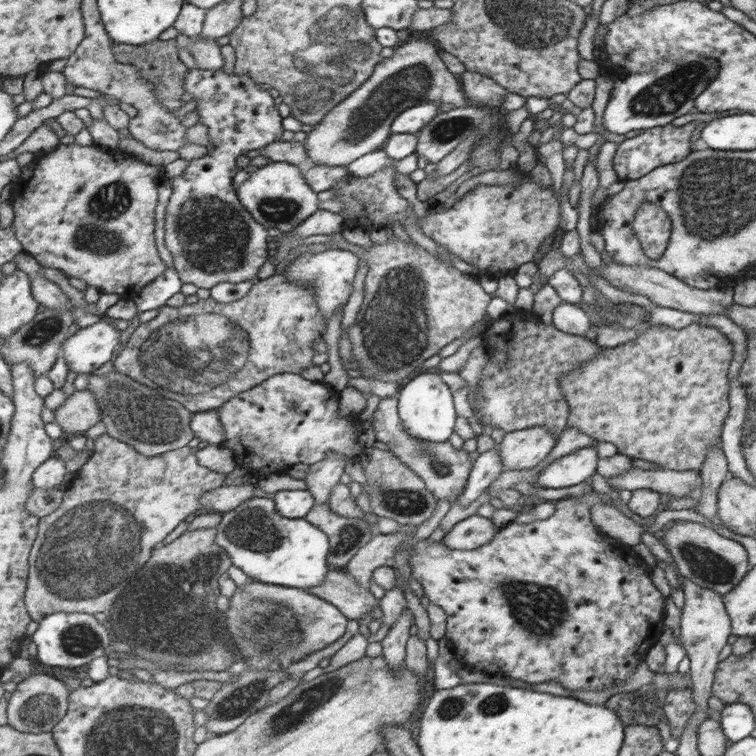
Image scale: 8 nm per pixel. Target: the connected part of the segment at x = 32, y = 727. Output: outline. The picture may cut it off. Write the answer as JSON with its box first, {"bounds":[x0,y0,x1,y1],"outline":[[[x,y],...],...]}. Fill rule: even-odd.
{"bounds":[7,657,72,733],"outline":[[[17,657],[13,664],[9,666],[15,674],[30,672],[29,676],[17,684],[16,690],[12,693],[7,705],[7,719],[11,726],[18,731],[26,733],[44,733],[54,730],[55,725],[59,724],[67,714],[69,700],[72,692],[69,692],[67,684],[57,679],[57,676],[48,674],[38,674],[35,666],[29,659]]]}

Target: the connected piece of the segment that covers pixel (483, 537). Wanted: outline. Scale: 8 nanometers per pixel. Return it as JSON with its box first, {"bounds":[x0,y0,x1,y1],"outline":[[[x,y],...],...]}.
{"bounds":[439,514,498,550],"outline":[[[473,514],[456,522],[439,542],[450,550],[473,550],[492,541],[498,529],[490,518]]]}

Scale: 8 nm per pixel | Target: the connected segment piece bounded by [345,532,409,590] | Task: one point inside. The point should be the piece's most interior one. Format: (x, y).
(380, 550)

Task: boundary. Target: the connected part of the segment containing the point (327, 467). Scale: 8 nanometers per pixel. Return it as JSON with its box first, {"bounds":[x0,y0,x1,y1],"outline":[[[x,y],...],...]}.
{"bounds":[306,452,346,503],"outline":[[[337,452],[329,453],[324,461],[307,466],[306,481],[316,503],[329,503],[333,488],[339,485],[346,458]]]}

